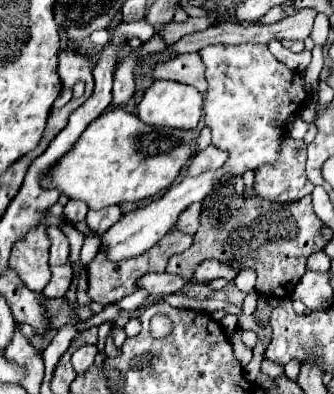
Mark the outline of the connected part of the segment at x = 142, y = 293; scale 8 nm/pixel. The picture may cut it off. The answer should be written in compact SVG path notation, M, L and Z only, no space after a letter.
M136 290L116 303L121 310L132 311L140 308L148 298L149 293L145 290Z

